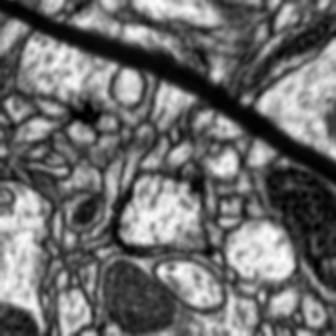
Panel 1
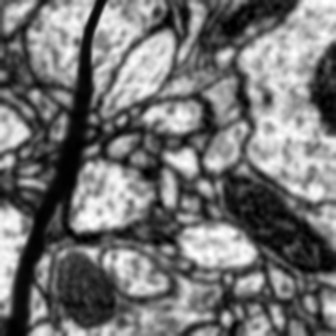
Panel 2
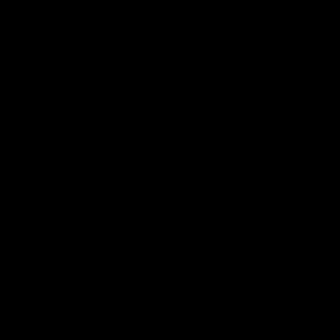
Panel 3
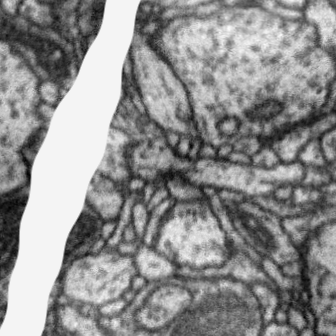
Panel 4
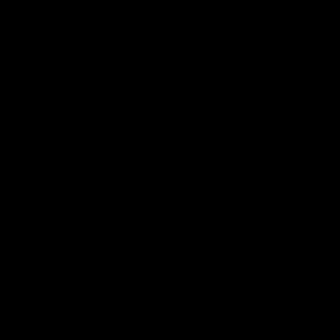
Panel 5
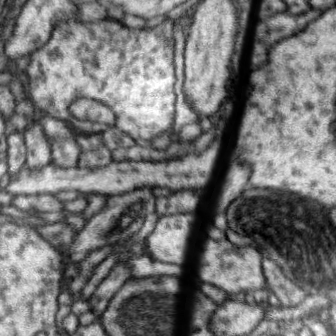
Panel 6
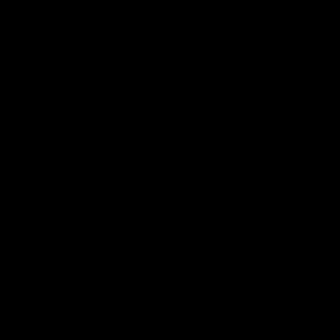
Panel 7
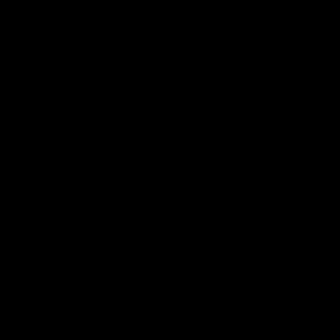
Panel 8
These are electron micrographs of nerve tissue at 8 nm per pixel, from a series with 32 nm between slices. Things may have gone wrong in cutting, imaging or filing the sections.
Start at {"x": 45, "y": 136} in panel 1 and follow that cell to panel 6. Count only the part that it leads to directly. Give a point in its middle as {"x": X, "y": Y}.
{"x": 38, "y": 155}

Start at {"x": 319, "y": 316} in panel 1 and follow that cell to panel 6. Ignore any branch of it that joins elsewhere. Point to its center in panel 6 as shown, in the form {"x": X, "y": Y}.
{"x": 285, "y": 290}

